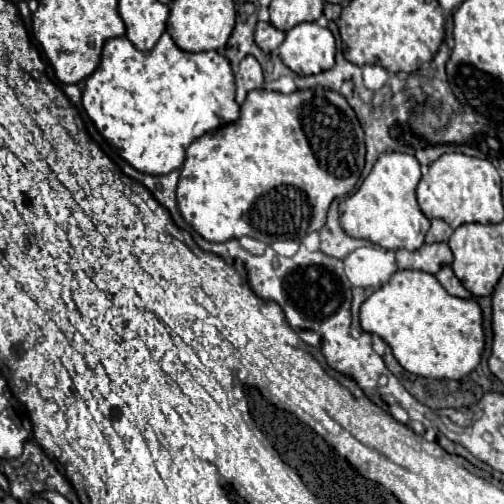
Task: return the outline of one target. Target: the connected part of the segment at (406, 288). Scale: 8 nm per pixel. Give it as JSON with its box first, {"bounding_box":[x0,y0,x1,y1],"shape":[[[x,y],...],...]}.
{"bounding_box":[360,270,486,380],"shape":[[[422,270],[394,272],[390,282],[362,304],[360,324],[366,332],[386,340],[402,368],[424,378],[460,380],[468,376],[480,364],[486,344],[478,302],[450,296],[434,274]]]}

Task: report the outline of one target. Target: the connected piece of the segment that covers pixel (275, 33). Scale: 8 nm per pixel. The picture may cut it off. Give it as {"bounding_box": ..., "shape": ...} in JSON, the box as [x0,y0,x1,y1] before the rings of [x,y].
{"bounding_box":[254,22,284,52],"shape":[[[258,22],[256,24],[256,34],[254,34],[256,44],[264,50],[264,52],[276,52],[276,48],[282,44],[284,40],[284,32],[274,28],[270,22]]]}

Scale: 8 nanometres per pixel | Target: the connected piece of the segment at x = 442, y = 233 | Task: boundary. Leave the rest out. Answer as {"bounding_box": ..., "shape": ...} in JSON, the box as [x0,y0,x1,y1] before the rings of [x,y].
{"bounding_box":[426,220,452,244],"shape":[[[432,220],[432,226],[426,234],[426,244],[434,244],[434,242],[448,242],[448,238],[452,236],[452,228],[444,222],[444,220]]]}

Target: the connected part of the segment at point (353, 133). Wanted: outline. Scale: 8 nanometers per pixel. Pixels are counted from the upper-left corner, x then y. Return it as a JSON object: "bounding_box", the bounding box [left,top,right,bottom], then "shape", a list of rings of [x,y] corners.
{"bounding_box":[176,88,364,244],"shape":[[[260,88],[248,94],[236,122],[204,134],[188,146],[176,188],[178,208],[182,218],[210,242],[242,236],[264,244],[276,240],[300,242],[308,232],[316,232],[326,224],[326,212],[334,198],[354,190],[364,168],[364,152],[362,126],[342,94],[326,88],[296,90],[292,94]]]}

